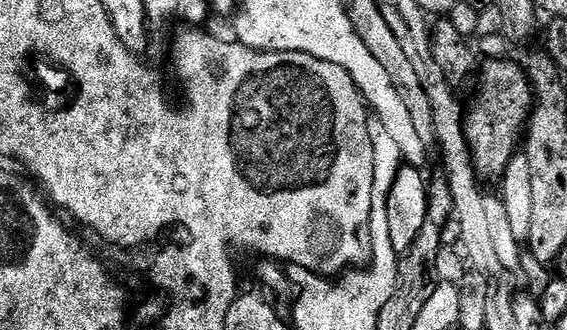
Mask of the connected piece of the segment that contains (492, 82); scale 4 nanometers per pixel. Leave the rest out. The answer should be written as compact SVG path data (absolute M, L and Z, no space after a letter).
M509 61L495 64L498 66L491 71L490 77L482 72L477 74L478 94L471 99L470 105L468 101L464 113L466 142L474 160L474 168L483 178L501 178L523 144L526 123L530 119L530 112L534 110L534 89L526 77L525 68L519 62L517 65Z

